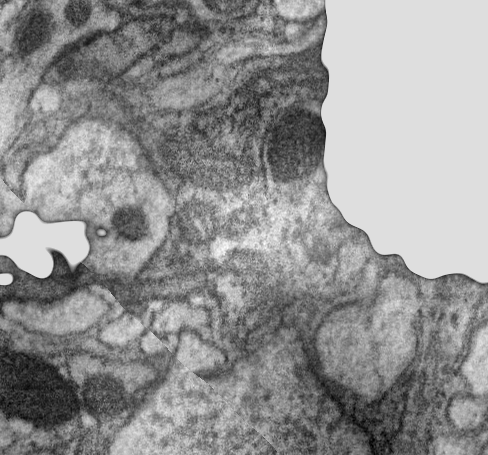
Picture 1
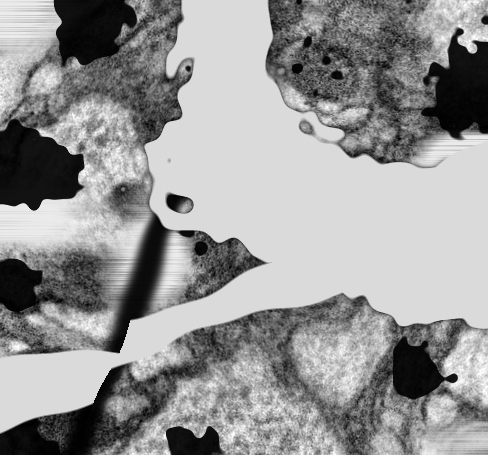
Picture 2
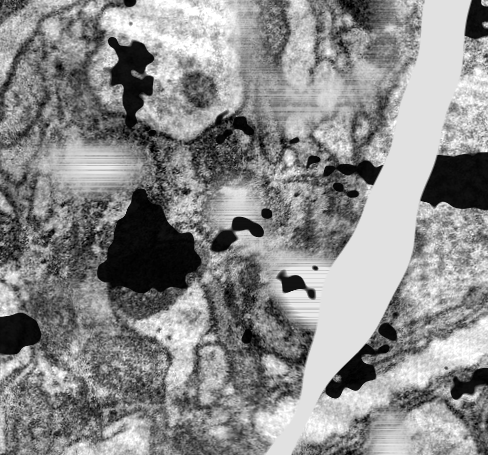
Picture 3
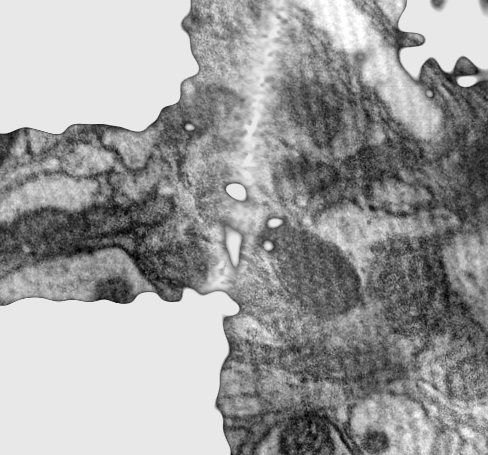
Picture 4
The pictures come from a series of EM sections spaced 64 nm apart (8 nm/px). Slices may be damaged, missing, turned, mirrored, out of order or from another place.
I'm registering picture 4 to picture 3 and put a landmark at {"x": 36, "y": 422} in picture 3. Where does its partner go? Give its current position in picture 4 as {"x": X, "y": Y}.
{"x": 479, "y": 374}

